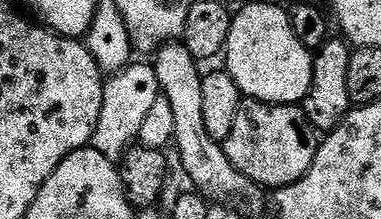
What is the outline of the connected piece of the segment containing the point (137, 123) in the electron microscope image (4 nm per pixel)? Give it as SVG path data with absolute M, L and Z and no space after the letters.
M132 62L117 73L113 73L103 85L104 102L101 103L100 117L93 132L90 146L112 161L119 161L133 147L138 139L145 115L161 95L159 79L151 63Z

